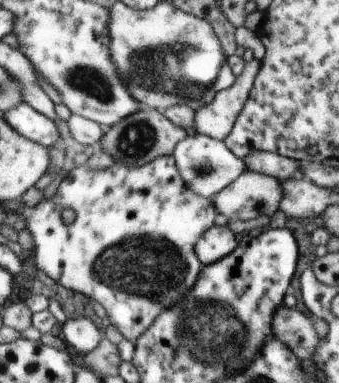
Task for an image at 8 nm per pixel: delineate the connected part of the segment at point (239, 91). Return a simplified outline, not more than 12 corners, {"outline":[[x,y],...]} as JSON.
{"outline":[[253,58],[231,88],[195,116],[196,132],[225,141],[251,96],[262,62]]}

